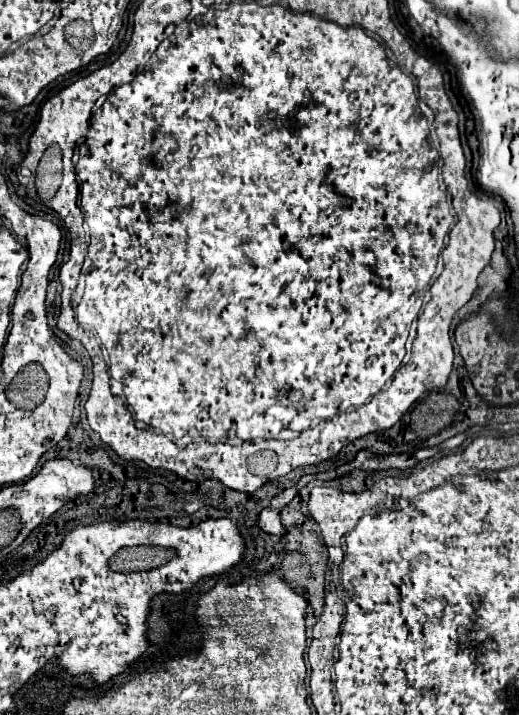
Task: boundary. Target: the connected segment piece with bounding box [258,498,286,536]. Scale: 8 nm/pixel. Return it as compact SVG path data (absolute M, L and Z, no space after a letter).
M273 498L270 504L271 508L264 508L264 510L260 512L260 516L258 516L258 526L260 526L264 532L268 532L268 534L282 536L286 530L284 530L282 522L280 522L280 512L278 512L278 510L282 510L285 505L286 504L283 504L281 508L274 508Z

